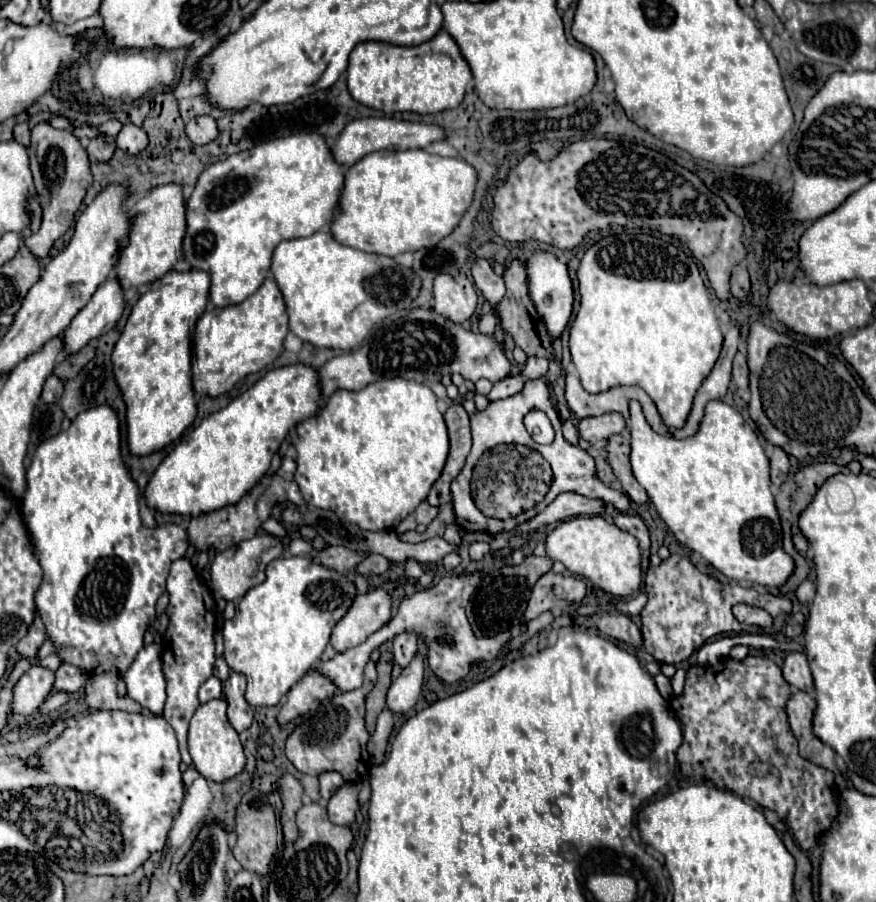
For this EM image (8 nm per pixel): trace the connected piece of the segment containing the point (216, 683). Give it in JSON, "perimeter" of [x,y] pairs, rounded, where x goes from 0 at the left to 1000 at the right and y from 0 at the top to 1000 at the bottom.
{"perimeter":[[[240,749],[231,761],[228,761],[228,767],[226,767],[226,774],[228,778],[237,778],[237,776],[244,776],[244,774],[251,774],[253,772],[253,756],[244,749]]]}

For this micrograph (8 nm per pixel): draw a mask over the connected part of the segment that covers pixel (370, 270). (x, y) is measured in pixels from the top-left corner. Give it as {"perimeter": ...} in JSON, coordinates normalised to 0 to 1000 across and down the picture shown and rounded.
{"perimeter":[[[372,253],[349,264],[320,268],[313,277],[308,299],[324,328],[331,368],[336,368],[345,379],[365,386],[381,386],[381,388],[406,386],[429,357],[438,355],[452,344],[466,341],[479,322],[479,308],[473,302],[468,302],[468,297],[461,297],[459,302],[459,295],[454,295],[443,284],[420,282],[406,275],[390,273],[379,264],[379,259]]]}

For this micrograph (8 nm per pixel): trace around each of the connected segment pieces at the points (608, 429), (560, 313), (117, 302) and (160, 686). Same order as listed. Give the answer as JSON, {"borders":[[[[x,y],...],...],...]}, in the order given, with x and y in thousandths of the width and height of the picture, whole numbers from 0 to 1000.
{"borders":[[[[685,459],[685,461],[671,461],[660,468],[660,479],[669,490],[685,490],[692,488],[699,481],[708,481],[715,475],[715,468],[708,459]]],[[[612,279],[600,288],[600,293],[603,293],[603,319],[605,319],[607,335],[612,337],[612,344],[619,348],[628,373],[637,375],[648,359],[648,353],[653,348],[653,333],[655,333],[653,310],[648,306],[646,293],[642,293],[626,279]]],[[[128,306],[112,317],[105,333],[82,353],[71,370],[71,390],[75,395],[91,390],[98,381],[130,364],[142,344],[139,326],[139,319]]],[[[167,714],[151,738],[142,745],[146,772],[155,776],[162,785],[171,787],[174,792],[185,792],[189,778],[189,758],[185,747],[185,732],[183,732],[183,716]]]]}

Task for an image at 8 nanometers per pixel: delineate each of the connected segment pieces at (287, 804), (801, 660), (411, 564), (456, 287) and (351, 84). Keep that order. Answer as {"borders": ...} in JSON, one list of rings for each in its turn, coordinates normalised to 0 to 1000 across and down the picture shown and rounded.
{"borders":[[[[324,858],[315,867],[315,876],[320,878],[322,889],[324,889],[324,896],[322,896],[322,902],[320,902],[320,914],[322,914],[324,931],[333,933],[340,927],[336,905],[338,905],[338,900],[345,894],[345,880],[347,880],[347,876],[345,876],[345,869],[333,858]]],[[[902,723],[893,736],[893,749],[904,761],[904,765],[927,767],[927,747],[918,723]]],[[[468,619],[467,623],[463,623],[463,627],[461,627],[459,643],[463,643],[463,641],[473,641],[476,643],[482,636],[484,636],[484,632],[479,630],[479,625],[475,621]]],[[[500,304],[495,310],[495,344],[521,357],[534,355],[543,344],[541,315],[530,304]]],[[[502,33],[493,44],[477,51],[452,51],[441,47],[411,47],[400,60],[397,100],[404,111],[436,124],[495,126],[521,120],[539,80],[518,42]]]]}

